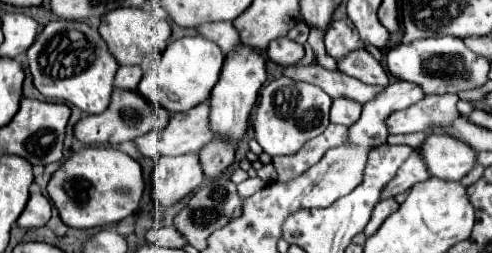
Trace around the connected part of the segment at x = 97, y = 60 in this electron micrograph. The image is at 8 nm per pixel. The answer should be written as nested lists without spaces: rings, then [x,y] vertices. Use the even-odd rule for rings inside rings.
[[[51,21],[45,25],[35,45],[27,51],[29,69],[37,91],[49,99],[67,101],[83,113],[103,113],[113,93],[113,77],[119,63],[107,53],[105,41],[85,23]]]

